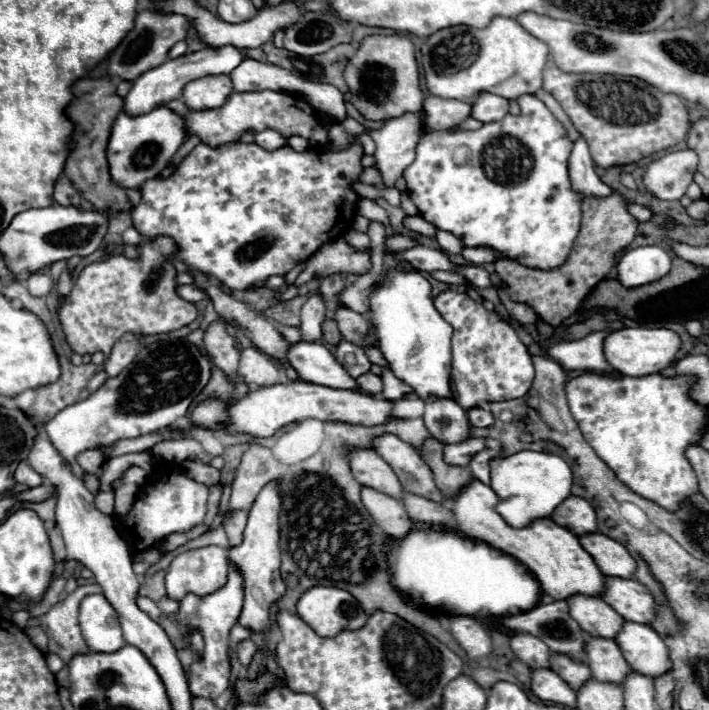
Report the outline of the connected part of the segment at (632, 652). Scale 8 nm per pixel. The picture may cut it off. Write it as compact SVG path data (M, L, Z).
M626 621L616 643L632 671L648 677L662 677L670 671L668 647L650 625Z

